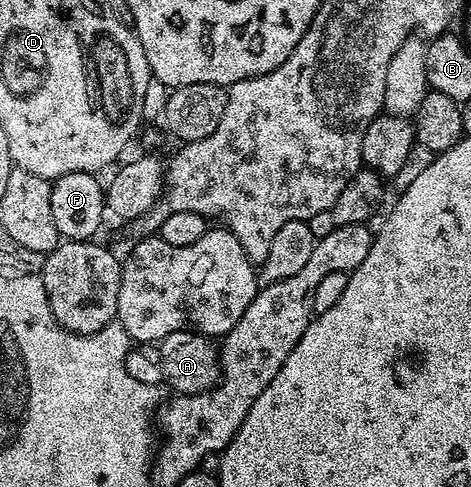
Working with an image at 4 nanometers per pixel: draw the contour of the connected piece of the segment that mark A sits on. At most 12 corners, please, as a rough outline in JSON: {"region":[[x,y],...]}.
{"region":[[197,331],[133,346],[134,381],[177,395],[220,382],[217,344]]}

